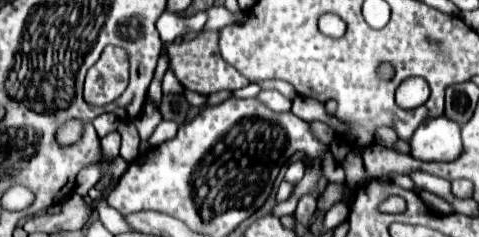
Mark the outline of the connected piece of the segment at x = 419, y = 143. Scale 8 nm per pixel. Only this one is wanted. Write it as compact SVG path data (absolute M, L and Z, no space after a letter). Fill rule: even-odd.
M447 116L427 118L409 140L411 156L423 162L433 160L455 160L459 156L461 144L461 126Z

